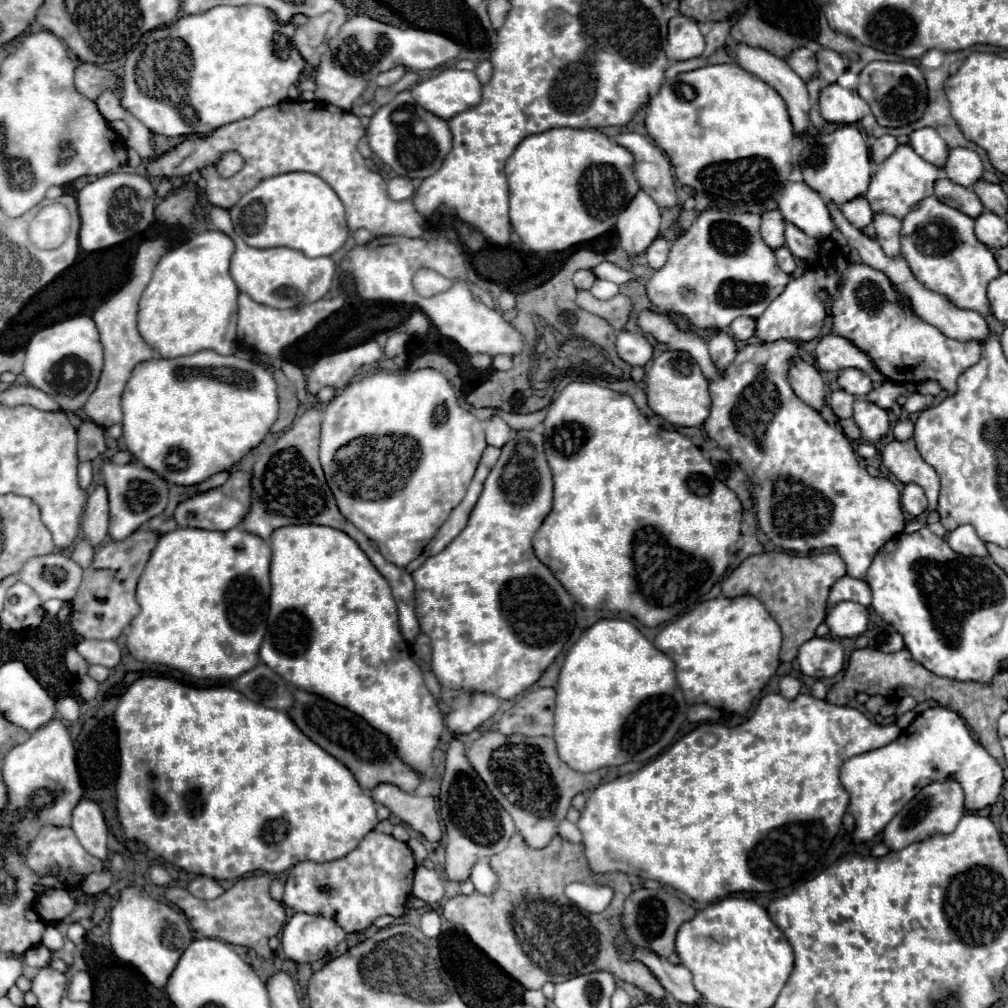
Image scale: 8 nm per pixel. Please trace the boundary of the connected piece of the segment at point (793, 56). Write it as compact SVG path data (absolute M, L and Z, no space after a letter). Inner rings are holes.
M806 47L794 49L794 51L786 57L786 63L788 63L804 81L808 81L810 77L816 75L814 51L810 51L810 49L806 49Z

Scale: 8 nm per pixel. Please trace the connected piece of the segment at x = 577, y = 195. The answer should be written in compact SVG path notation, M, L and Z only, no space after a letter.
M555 128L526 137L506 163L512 229L534 253L564 251L604 235L640 191L632 163L632 153L598 129Z

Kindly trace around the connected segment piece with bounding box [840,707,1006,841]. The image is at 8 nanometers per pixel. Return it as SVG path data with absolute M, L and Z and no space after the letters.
M946 707L926 709L886 747L844 761L840 767L840 783L850 795L848 811L856 821L852 837L856 841L872 841L888 821L932 781L958 781L968 811L994 805L1006 783L1000 763L972 739L960 715Z

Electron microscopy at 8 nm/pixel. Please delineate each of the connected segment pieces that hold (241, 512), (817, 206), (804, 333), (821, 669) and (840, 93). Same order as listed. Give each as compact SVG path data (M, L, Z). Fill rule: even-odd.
M232 471L230 479L216 489L210 489L206 493L198 493L182 503L178 503L174 511L174 521L178 527L196 527L206 531L228 531L236 527L250 507L250 473L244 471Z
M786 183L776 195L776 203L782 217L808 233L808 237L824 239L836 229L826 201L806 183Z
M806 269L800 279L792 279L786 289L768 305L768 309L756 321L756 337L762 341L778 341L778 339L798 339L810 341L820 335L824 325L826 309L824 301L838 287L838 279L832 279L832 269Z
M812 637L800 647L800 671L814 679L834 677L844 665L844 649L836 637Z
M832 83L820 91L818 109L828 123L856 123L858 109L860 109L860 119L866 113L870 113L870 107L864 99L858 99L854 91L848 91L838 83Z

